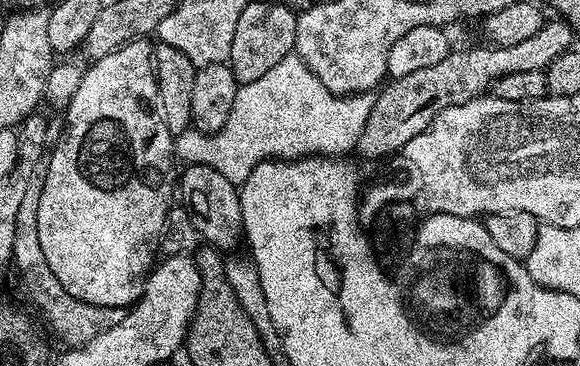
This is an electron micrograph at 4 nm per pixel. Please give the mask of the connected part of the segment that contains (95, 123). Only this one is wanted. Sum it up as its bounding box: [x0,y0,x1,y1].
[37,39,177,310]

